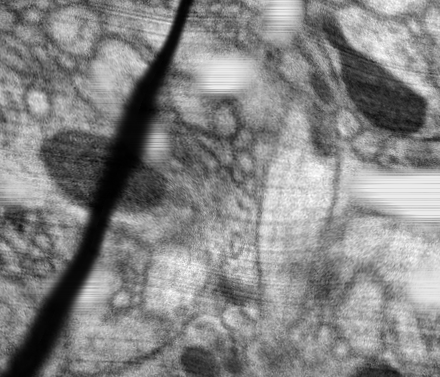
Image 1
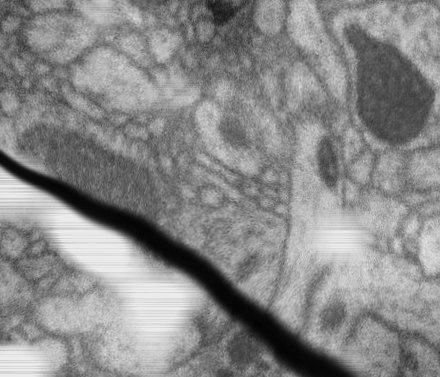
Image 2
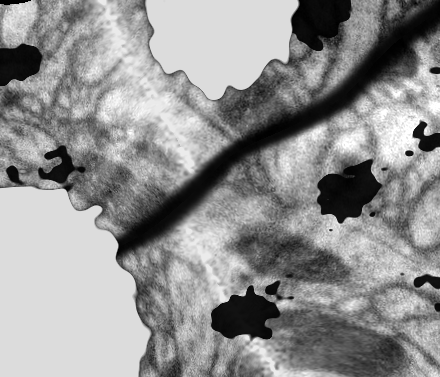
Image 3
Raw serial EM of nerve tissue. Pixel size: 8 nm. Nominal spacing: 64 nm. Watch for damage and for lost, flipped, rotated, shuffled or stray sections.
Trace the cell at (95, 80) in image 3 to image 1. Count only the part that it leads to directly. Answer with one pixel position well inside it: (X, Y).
(77, 28)

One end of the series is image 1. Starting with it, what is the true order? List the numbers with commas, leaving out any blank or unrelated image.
1, 2, 3

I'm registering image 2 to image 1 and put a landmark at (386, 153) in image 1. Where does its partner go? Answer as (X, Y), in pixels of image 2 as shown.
(380, 171)

